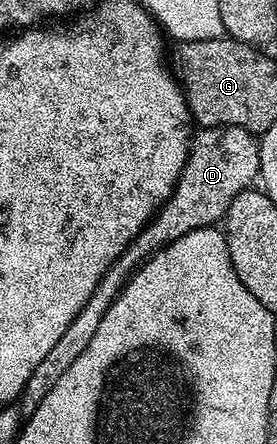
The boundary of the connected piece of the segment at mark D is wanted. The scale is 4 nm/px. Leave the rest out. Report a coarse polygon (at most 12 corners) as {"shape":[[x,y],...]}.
{"shape":[[240,126],[193,137],[172,195],[106,268],[18,398],[36,411],[138,267],[257,181]]}

